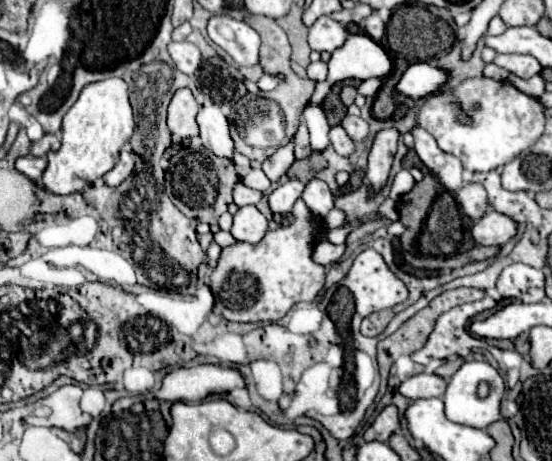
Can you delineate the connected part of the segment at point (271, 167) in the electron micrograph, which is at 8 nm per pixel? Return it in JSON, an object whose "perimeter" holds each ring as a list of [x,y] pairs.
{"perimeter":[[[289,141],[289,145],[277,149],[269,159],[263,161],[263,171],[271,181],[279,181],[287,169],[293,165],[295,155],[293,155],[293,141]]]}

